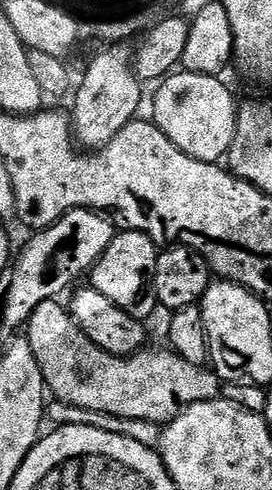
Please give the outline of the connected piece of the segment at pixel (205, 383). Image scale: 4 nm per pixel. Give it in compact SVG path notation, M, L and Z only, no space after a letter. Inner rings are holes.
M49 302L38 306L26 325L26 339L30 350L34 350L34 358L38 358L38 366L44 375L47 391L52 392L57 401L69 404L74 408L84 408L88 414L101 412L104 415L117 416L120 419L136 419L159 426L167 426L174 418L181 416L190 406L198 402L210 402L221 399L222 381L211 367L194 362L186 362L177 352L148 352L141 350L132 356L111 356L102 350L83 330L76 325L71 311L60 302Z

